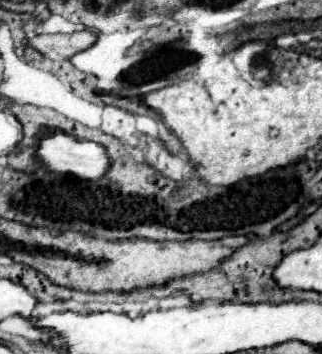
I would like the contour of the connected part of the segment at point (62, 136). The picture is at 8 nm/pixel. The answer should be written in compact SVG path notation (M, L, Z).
M45 129L39 137L39 145L35 151L35 157L41 165L45 165L49 171L59 175L73 175L83 181L99 181L111 167L111 159L103 145L95 141L77 139L73 135L67 135L61 129Z

